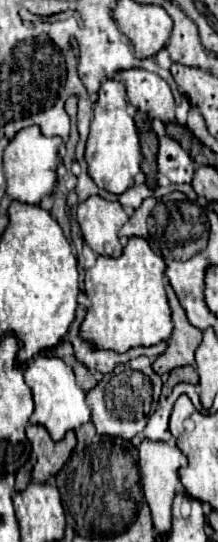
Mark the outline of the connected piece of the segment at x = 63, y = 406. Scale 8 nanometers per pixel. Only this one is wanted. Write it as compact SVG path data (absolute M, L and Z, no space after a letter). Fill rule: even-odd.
M47 356L33 358L25 370L25 382L31 388L35 400L35 412L31 416L31 424L39 424L47 428L47 432L55 442L63 440L67 430L75 430L77 426L89 422L91 410L85 402L85 392L77 386L73 370L63 360L47 358Z

